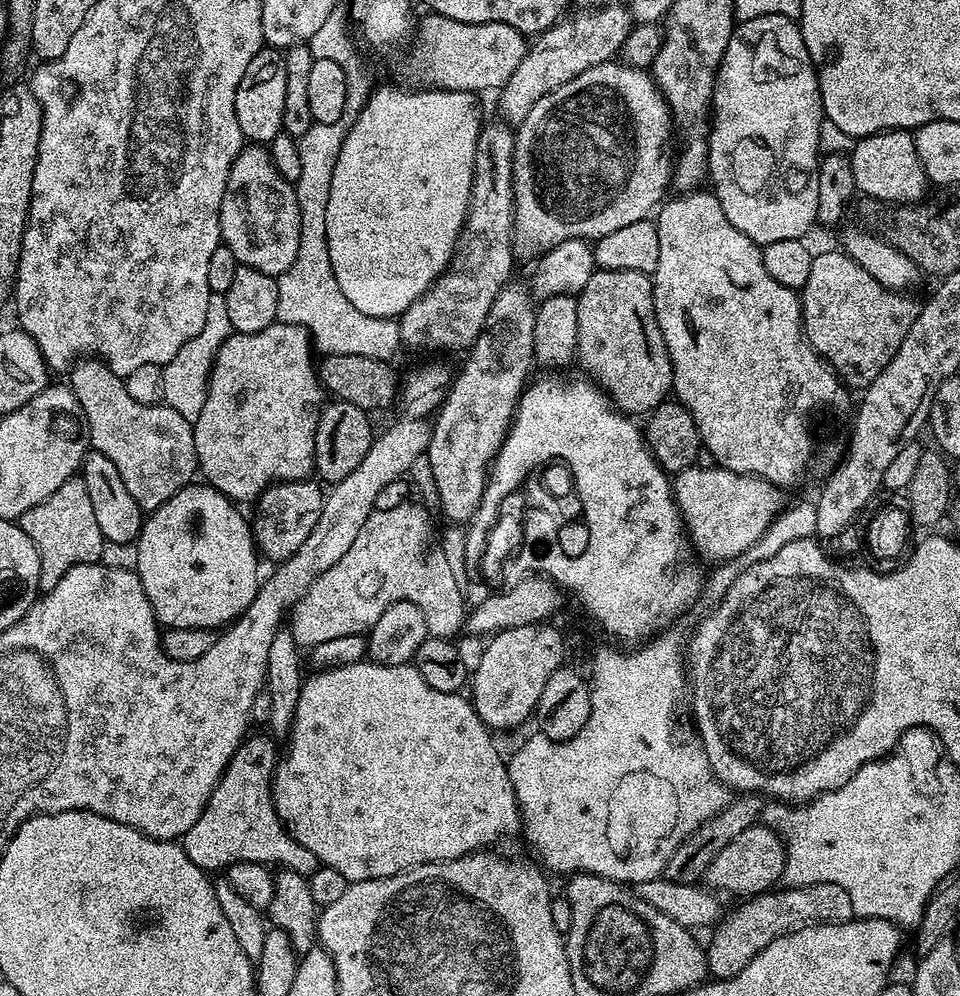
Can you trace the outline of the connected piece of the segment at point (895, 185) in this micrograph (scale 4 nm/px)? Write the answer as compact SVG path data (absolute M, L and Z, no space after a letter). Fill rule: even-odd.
M894 128L876 132L872 136L857 139L853 144L856 145L850 151L850 159L857 193L882 200L889 206L915 204L925 199L930 181L922 170L922 162L918 162L918 150L914 146L911 131Z

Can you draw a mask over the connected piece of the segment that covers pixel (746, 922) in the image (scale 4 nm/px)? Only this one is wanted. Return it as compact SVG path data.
M815 884L805 888L784 886L779 890L761 892L740 902L727 916L728 913L715 925L712 941L706 944L708 970L718 980L729 980L742 974L759 952L766 950L770 942L785 932L810 924L845 924L853 919L850 894L837 884Z

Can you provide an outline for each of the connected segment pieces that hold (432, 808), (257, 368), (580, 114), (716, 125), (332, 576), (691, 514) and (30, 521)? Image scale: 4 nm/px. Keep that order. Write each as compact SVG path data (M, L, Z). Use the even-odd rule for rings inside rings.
M361 662L359 664L347 664L346 666L338 666L337 668L326 668L316 670L303 681L301 693L298 694L297 712L294 714L292 733L286 741L288 753L283 753L282 759L276 765L276 774L272 778L272 801L276 807L278 818L284 823L284 827L288 830L288 835L306 850L310 850L310 854L314 854L314 858L318 858L321 865L333 867L338 870L342 877L349 882L358 880L384 880L388 876L393 876L399 872L407 872L410 868L416 868L420 864L436 864L439 860L453 860L454 858L462 858L470 855L471 852L478 852L487 849L489 846L496 846L503 836L512 836L516 831L521 831L522 817L520 815L520 807L516 801L514 794L514 786L510 782L510 774L508 773L508 765L505 757L500 757L500 752L496 749L496 744L492 741L493 733L488 725L482 722L482 718L477 714L475 708L472 707L472 701L467 695L460 692L443 692L442 690L434 690L434 686L429 686L426 678L422 678L422 674L418 674L415 663L399 664L398 666L382 666L371 662Z
M279 322L257 332L233 331L216 351L212 372L208 375L206 406L202 406L192 430L199 475L229 500L252 502L271 484L306 480L313 475L316 427L326 403L326 393L318 375L317 361L312 361L312 352L312 338L305 328Z
M609 62L594 66L590 70L578 74L578 78L570 78L570 82L558 86L558 90L554 90L538 99L525 120L515 129L516 145L514 146L514 158L512 159L512 185L516 195L514 198L514 206L516 207L514 210L514 222L516 223L514 229L515 247L519 251L521 248L524 252L543 254L549 252L554 246L558 246L558 242L566 242L567 240L595 242L601 240L606 234L619 230L622 226L630 226L630 222L649 219L657 205L665 199L664 191L669 191L670 188L673 165L670 160L664 157L664 147L668 144L668 128L670 132L668 103L664 101L664 95L656 87L655 80L645 69L633 68L631 64L623 62ZM612 80L620 80L620 108L624 111L624 121L621 124L620 116L616 113L615 106L612 105Z
M778 14L739 21L716 71L708 134L710 188L722 206L722 214L730 218L730 226L761 246L807 237L812 224L817 223L820 123L823 125L825 120L820 77L806 50L799 23Z
M409 502L402 506L394 506L394 510L372 512L366 518L362 530L358 530L358 538L354 538L354 546L326 570L310 586L303 601L291 609L290 629L294 642L300 650L310 650L322 642L330 642L330 638L346 638L347 635L359 636L367 633L382 618L382 614L394 602L414 602L418 610L426 618L429 633L445 638L455 637L455 632L465 627L466 607L462 585L454 582L454 574L450 566L446 566L443 552L433 550L427 552L424 543L432 536L432 524L428 521L428 512L423 503Z
M719 466L700 467L675 473L672 480L672 497L684 521L691 551L711 562L735 561L735 556L743 557L784 511L785 489L757 476L738 474Z
M75 474L54 494L40 505L26 510L18 519L20 529L34 542L40 563L41 593L54 590L62 579L62 574L79 564L95 564L106 543L102 530L98 530L98 517L90 503L90 493L86 490L83 475Z

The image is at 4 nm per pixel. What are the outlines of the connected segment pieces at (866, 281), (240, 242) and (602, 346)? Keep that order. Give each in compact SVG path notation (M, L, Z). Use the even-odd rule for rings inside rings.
M842 250L836 252L819 252L817 251L812 257L812 265L810 266L810 276L806 278L804 288L799 289L800 298L800 317L804 323L804 338L808 345L820 355L821 360L829 365L833 372L840 377L841 381L849 389L863 390L868 387L870 382L874 382L874 378L878 378L878 374L882 374L882 370L890 362L890 358L894 358L894 354L898 354L898 346L902 346L902 338L906 338L906 330L910 330L910 326L914 322L918 311L917 301L911 300L911 295L892 292L889 288L884 288L874 278L870 278L870 274L866 274L866 270L862 270L862 266L858 266L856 260L850 259Z
M257 144L242 148L231 166L227 179L226 194L223 195L222 210L219 212L221 241L232 250L241 267L261 270L264 274L279 277L294 264L301 237L301 212L295 187L277 172L269 151Z
M597 270L593 272L590 282L586 282L586 286L578 295L578 346L576 347L575 359L577 361L580 360L581 366L584 367L583 375L595 382L602 389L605 396L625 414L637 414L636 412L651 413L653 408L658 407L669 399L672 392L672 363L670 362L668 347L662 338L660 327L654 314L652 276L649 273L639 272L638 270Z

